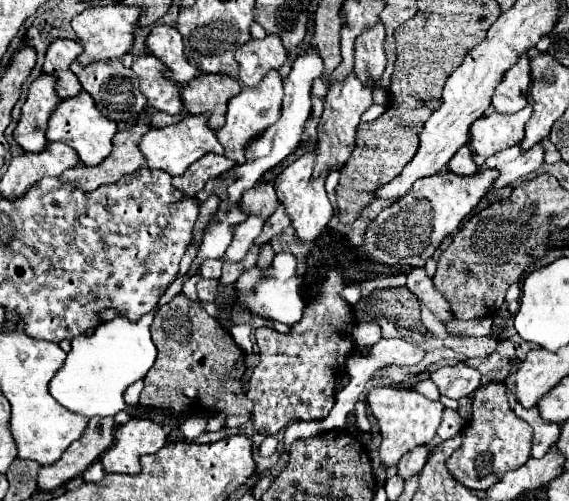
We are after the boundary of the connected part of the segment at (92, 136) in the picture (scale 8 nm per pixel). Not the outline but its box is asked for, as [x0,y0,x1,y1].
[47,91,117,165]

